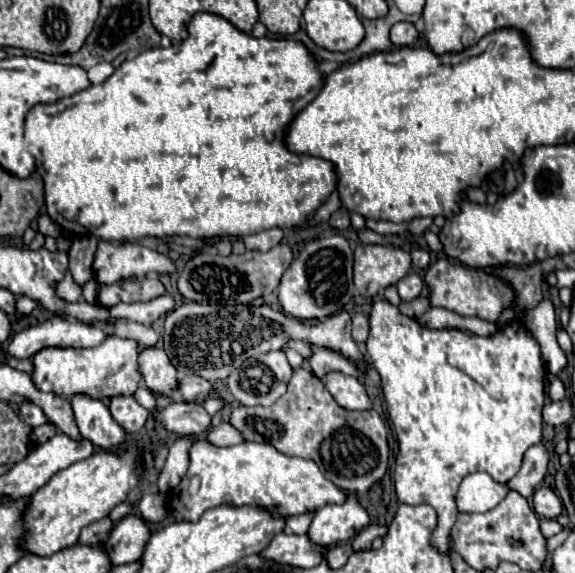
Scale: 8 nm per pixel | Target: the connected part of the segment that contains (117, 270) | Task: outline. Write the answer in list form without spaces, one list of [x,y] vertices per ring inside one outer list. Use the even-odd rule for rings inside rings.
[[[99,240],[93,260],[93,274],[99,284],[113,284],[121,278],[143,276],[149,272],[171,274],[175,272],[175,264],[165,254],[139,246],[137,242],[113,246],[111,242]]]

